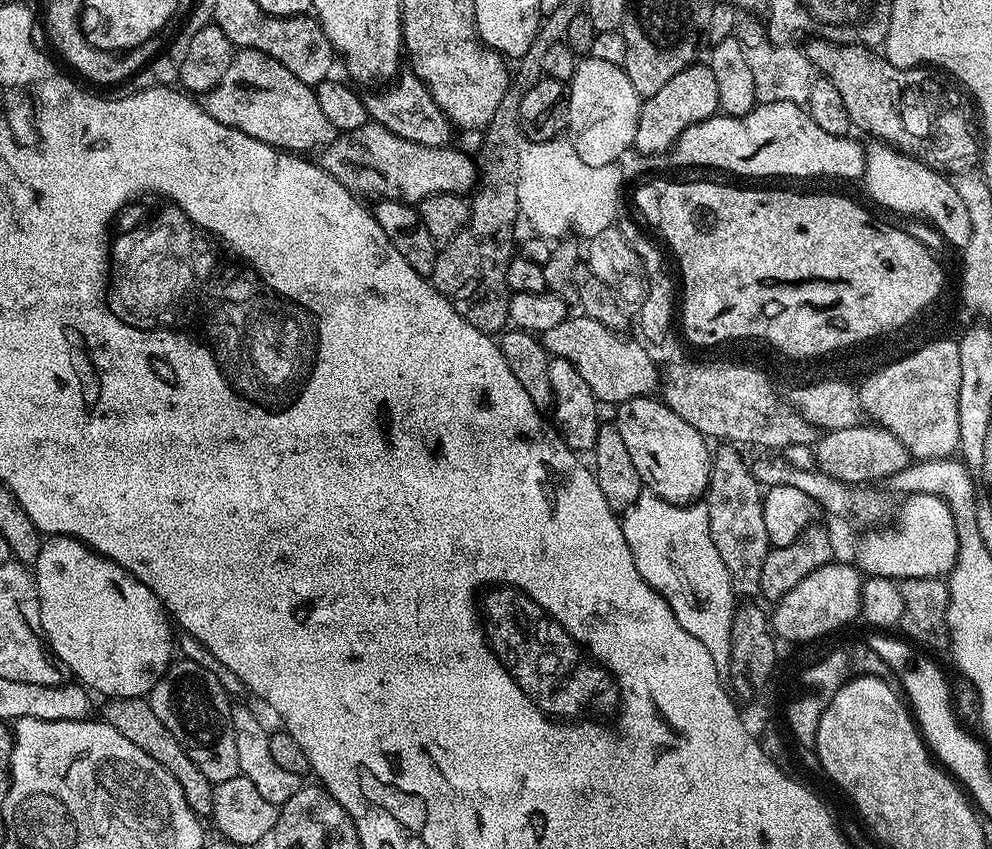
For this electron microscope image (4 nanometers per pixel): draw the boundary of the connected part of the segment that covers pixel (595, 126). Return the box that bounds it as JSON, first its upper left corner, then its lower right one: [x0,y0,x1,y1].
[567,58,641,166]

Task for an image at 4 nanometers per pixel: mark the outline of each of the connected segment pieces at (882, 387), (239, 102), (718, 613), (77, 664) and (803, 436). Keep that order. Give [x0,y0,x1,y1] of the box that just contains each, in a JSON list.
[[864,339,962,461],[202,48,338,154],[620,490,738,673],[34,536,174,698],[664,362,822,450]]

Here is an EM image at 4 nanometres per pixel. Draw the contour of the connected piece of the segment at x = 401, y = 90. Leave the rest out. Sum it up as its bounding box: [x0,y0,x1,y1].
[367,70,454,145]

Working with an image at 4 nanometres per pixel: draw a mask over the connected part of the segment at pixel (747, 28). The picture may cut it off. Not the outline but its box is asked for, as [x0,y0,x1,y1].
[734,14,814,105]

